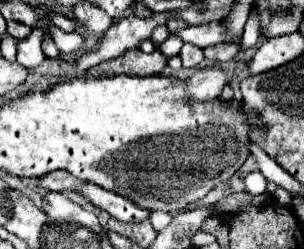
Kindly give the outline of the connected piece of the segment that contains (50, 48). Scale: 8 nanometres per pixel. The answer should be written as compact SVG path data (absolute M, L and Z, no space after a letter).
M44 35L44 39L42 39L42 51L44 51L44 55L48 59L58 59L58 55L60 55L60 51L58 51L58 47L56 47L56 43L54 43L54 39L50 35Z

